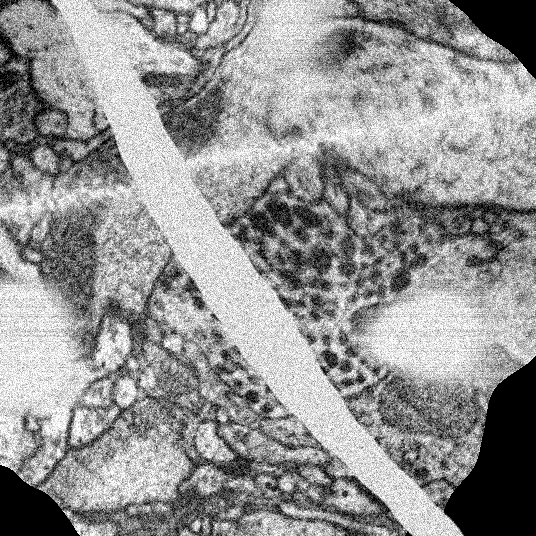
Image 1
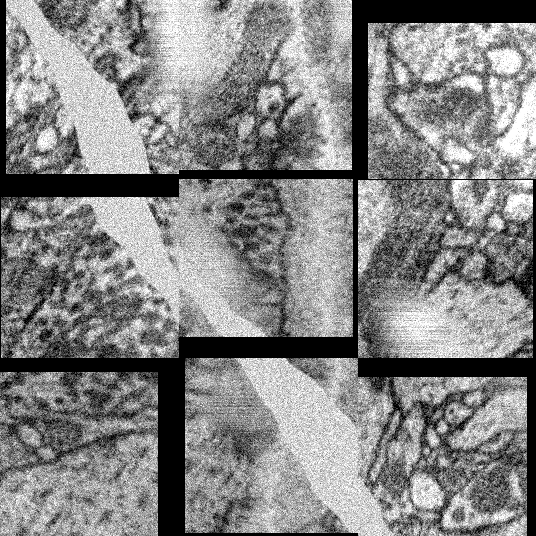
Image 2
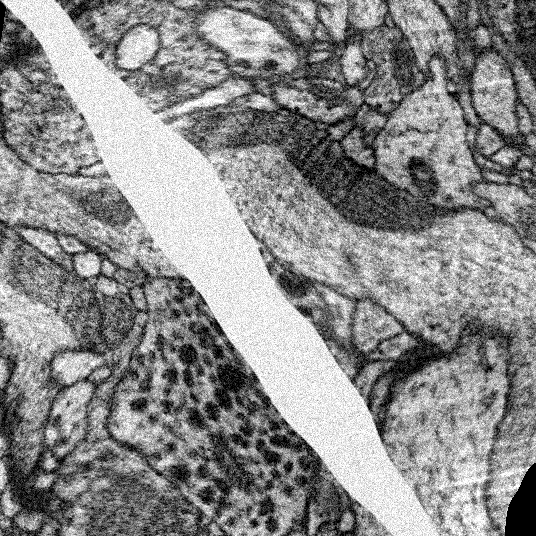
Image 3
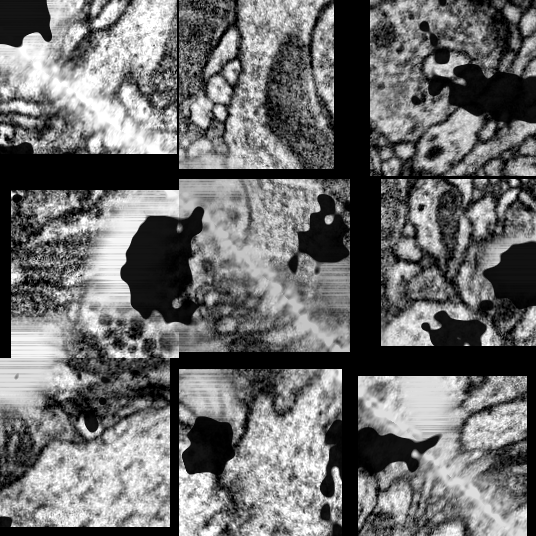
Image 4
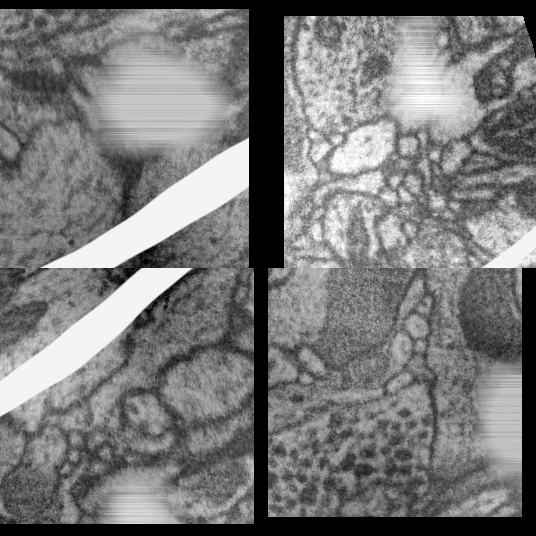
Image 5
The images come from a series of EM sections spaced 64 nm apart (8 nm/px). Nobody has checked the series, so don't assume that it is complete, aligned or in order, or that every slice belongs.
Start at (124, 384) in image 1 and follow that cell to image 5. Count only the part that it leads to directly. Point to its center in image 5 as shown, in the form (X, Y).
(418, 328)

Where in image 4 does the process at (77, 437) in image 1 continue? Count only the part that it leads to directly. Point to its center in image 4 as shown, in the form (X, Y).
(228, 49)

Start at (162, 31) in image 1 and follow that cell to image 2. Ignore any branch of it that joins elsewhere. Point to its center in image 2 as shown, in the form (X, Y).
(456, 414)

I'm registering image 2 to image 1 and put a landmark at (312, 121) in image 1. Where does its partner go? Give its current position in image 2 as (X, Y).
(244, 438)

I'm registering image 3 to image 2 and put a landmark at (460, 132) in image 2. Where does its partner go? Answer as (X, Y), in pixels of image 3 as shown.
(206, 88)

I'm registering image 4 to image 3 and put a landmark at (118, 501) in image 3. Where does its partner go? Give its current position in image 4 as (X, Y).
(88, 238)

